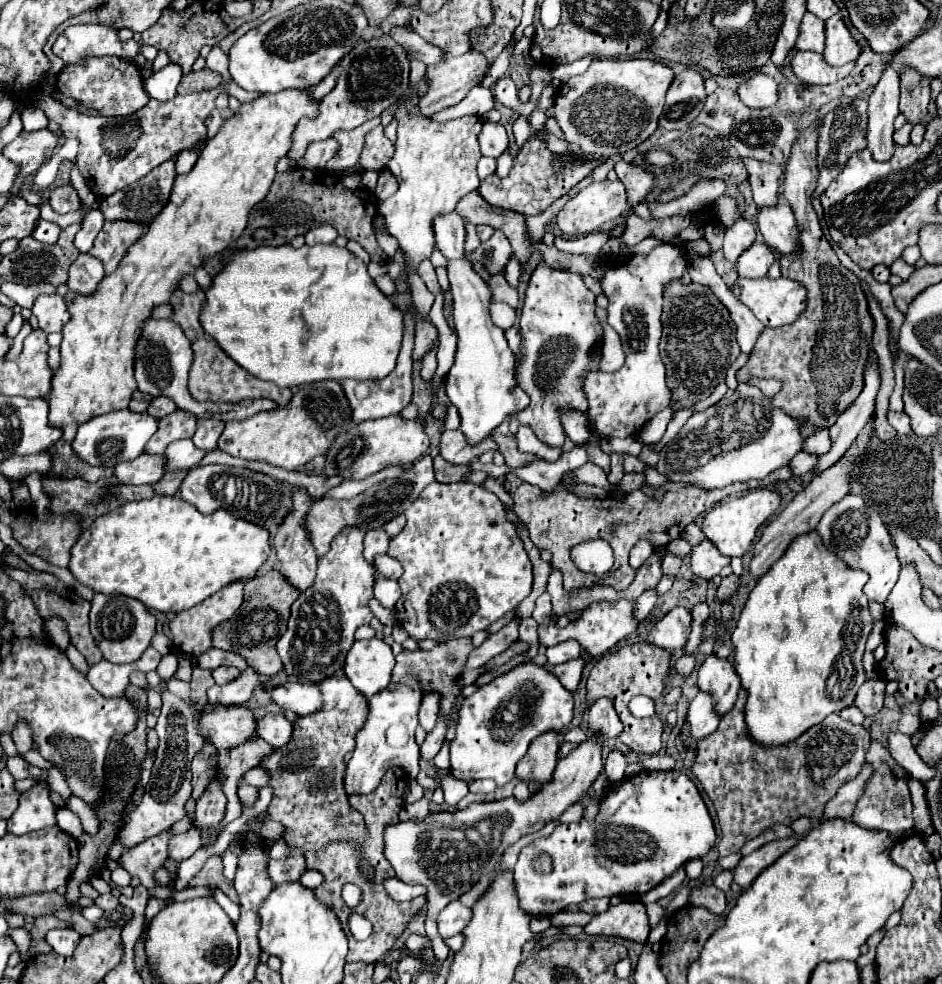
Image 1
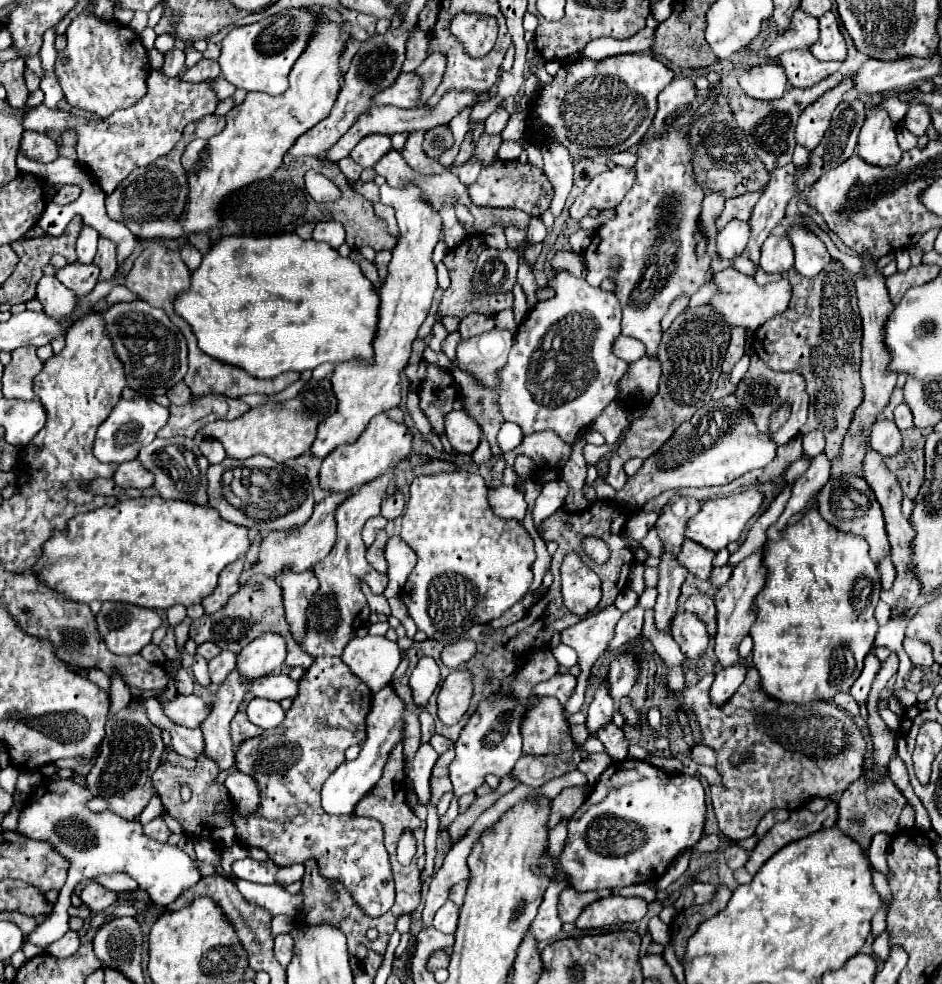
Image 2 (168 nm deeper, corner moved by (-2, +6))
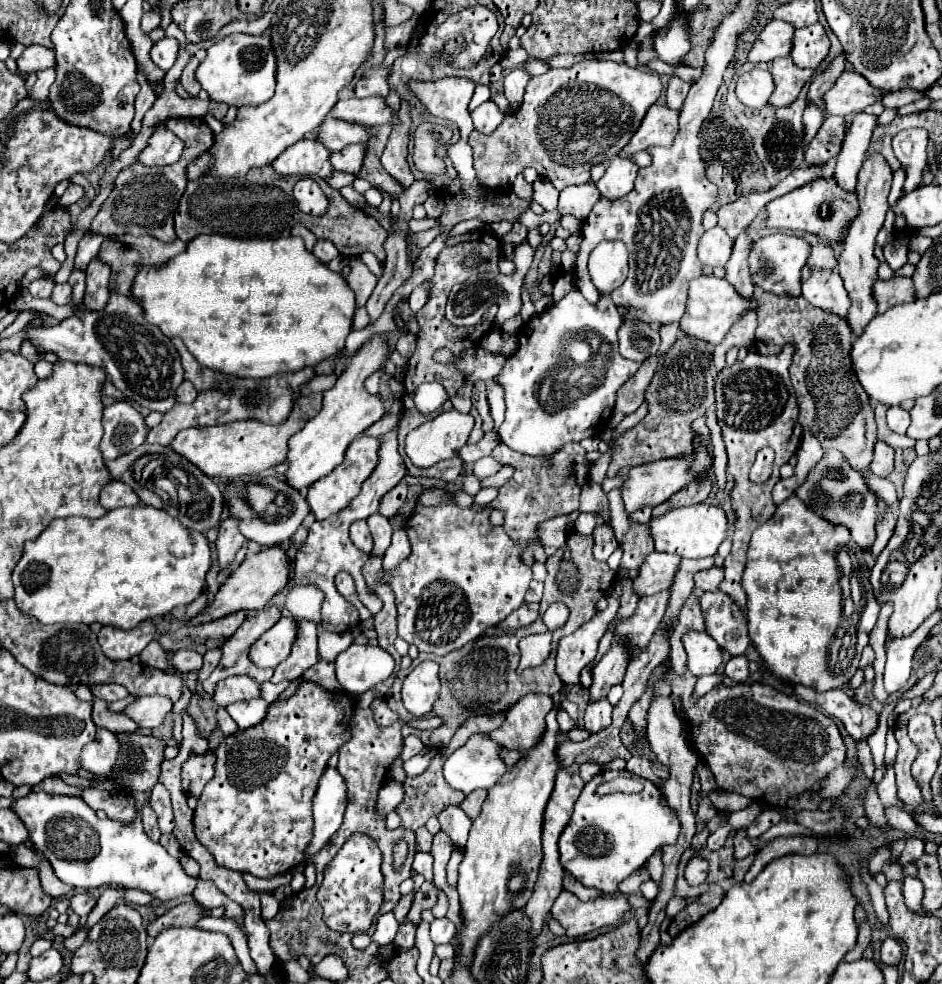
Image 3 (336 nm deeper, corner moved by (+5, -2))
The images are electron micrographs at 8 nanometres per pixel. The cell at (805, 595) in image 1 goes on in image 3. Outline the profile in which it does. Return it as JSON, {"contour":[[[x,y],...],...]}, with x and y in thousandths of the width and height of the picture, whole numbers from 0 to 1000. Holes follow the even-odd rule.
{"contour":[[[838,504],[833,510],[829,510],[821,526],[799,541],[793,557],[793,575],[787,587],[787,596],[793,604],[795,648],[799,650],[799,657],[814,681],[827,691],[838,691],[842,695],[852,695],[876,703],[899,695],[901,689],[910,683],[914,663],[923,652],[923,642],[927,640],[925,632],[929,636],[933,626],[933,614],[927,606],[927,598],[920,585],[914,585],[914,618],[899,618],[897,608],[893,610],[895,598],[891,596],[893,579],[889,573],[889,561],[891,557],[901,555],[903,545],[897,535],[867,524],[846,504]]]}

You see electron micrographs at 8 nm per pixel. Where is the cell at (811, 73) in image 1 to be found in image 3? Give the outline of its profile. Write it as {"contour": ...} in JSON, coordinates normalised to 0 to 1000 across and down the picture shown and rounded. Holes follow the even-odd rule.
{"contour":[[[823,59],[818,63],[818,75],[823,81],[823,91],[816,100],[818,108],[838,108],[850,93],[852,85],[863,79],[863,71],[852,71],[844,67],[840,59]]]}

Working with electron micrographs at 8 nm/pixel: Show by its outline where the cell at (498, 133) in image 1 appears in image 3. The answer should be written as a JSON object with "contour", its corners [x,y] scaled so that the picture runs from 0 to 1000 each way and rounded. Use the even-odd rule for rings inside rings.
{"contour":[[[517,102],[517,104],[513,104],[511,108],[506,108],[506,110],[500,114],[500,120],[502,120],[502,126],[504,126],[504,130],[506,130],[508,134],[521,136],[521,134],[532,126],[532,122],[536,120],[536,116],[528,110],[525,104]]]}

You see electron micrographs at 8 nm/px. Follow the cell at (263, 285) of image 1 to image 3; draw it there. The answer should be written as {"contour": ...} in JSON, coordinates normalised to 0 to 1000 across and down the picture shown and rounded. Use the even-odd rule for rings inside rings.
{"contour":[[[213,238],[209,242],[205,242],[196,256],[188,258],[186,262],[182,262],[179,266],[171,268],[171,270],[148,270],[141,289],[139,289],[139,299],[141,303],[145,303],[150,307],[152,313],[152,321],[158,329],[167,331],[177,343],[192,343],[199,352],[199,356],[209,364],[211,370],[241,380],[241,382],[252,382],[252,384],[286,384],[290,380],[296,378],[313,378],[320,376],[324,372],[337,372],[341,366],[358,360],[364,350],[368,339],[373,337],[373,325],[375,325],[375,317],[377,317],[377,303],[375,303],[375,295],[370,295],[370,291],[366,291],[364,280],[358,276],[351,276],[343,266],[339,266],[330,256],[324,254],[322,244],[320,242],[283,242],[283,244],[260,244],[260,242],[243,242],[243,240],[230,240],[230,238]]]}

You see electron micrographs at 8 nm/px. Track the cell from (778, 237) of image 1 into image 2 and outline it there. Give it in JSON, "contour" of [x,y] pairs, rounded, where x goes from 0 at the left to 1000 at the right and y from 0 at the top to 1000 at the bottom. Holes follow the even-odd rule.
{"contour":[[[839,230],[837,242],[843,252],[843,272],[851,280],[864,283],[873,270],[881,266],[881,258],[873,244],[854,230]]]}

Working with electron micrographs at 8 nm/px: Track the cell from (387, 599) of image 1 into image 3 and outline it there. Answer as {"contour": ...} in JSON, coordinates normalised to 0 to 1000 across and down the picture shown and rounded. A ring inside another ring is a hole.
{"contour":[[[398,520],[398,522],[392,524],[390,533],[392,533],[392,539],[394,539],[394,543],[396,543],[396,551],[398,551],[394,563],[404,565],[404,563],[411,559],[411,555],[415,553],[415,543],[417,543],[417,539],[415,539],[415,535],[413,535],[413,528],[411,528],[409,524],[404,524],[402,520]]]}

